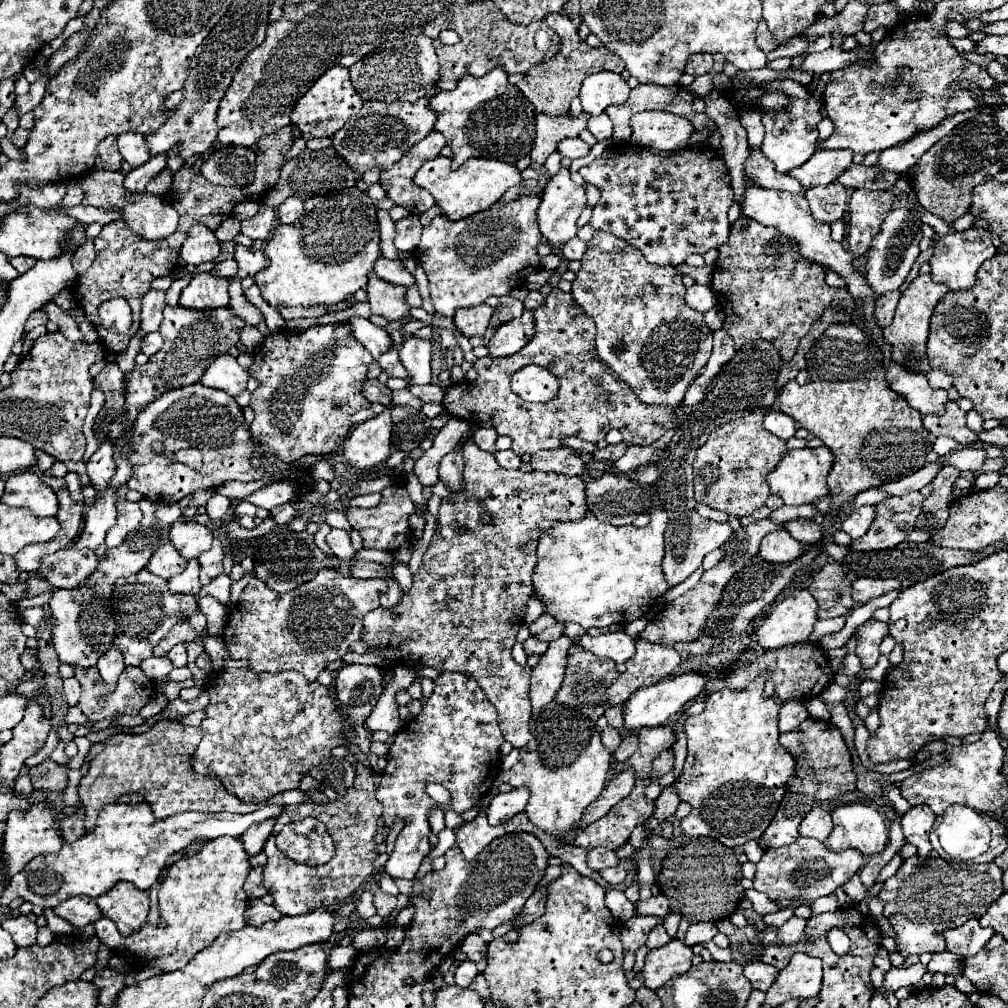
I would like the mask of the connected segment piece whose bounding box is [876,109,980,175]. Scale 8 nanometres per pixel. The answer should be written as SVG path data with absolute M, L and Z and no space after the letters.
M980 109L968 111L968 113L958 113L954 117L948 117L938 127L934 127L932 131L920 133L914 139L898 145L894 149L886 149L884 153L880 153L880 159L878 159L876 167L880 171L896 171L896 173L902 173L904 175L912 165L916 165L916 161L922 157L924 151L928 151L938 139L942 139L944 135L948 135L960 121L974 117L978 111Z

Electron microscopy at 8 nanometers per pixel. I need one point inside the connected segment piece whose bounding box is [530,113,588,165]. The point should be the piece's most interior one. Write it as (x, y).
(549, 130)

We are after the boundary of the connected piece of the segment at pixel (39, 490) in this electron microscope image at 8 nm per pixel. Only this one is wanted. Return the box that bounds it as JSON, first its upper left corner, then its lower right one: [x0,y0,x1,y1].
[2,471,58,517]

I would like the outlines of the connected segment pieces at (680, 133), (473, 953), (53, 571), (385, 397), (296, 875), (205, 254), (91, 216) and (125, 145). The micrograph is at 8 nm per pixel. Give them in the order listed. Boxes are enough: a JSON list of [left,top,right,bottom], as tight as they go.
[[630,111,694,151],[459,934,487,973],[38,547,98,589],[362,379,392,407],[264,765,382,915],[180,223,220,265],[58,205,118,225],[118,133,150,167]]

